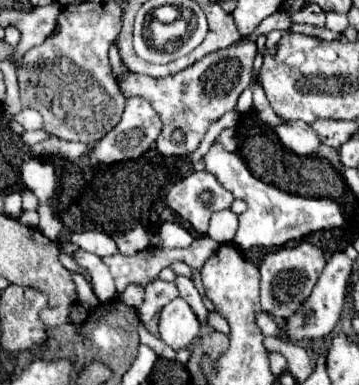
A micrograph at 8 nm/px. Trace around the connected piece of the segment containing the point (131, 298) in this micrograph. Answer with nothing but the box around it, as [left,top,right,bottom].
[119,285,144,308]

